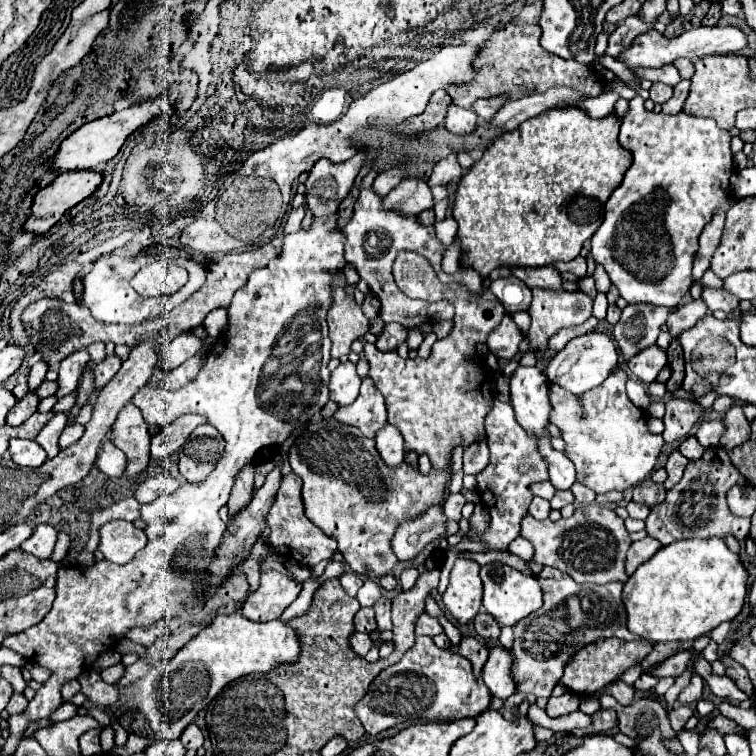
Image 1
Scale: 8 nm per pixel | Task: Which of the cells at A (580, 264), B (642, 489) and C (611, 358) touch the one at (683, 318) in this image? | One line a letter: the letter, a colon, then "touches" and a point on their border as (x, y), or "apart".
A: apart
B: apart
C: apart

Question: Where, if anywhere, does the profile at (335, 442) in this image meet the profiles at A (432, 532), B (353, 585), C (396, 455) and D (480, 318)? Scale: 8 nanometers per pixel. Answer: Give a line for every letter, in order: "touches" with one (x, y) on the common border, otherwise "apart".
A: touches (404, 522)
B: touches (356, 572)
C: touches (382, 459)
D: touches (441, 470)

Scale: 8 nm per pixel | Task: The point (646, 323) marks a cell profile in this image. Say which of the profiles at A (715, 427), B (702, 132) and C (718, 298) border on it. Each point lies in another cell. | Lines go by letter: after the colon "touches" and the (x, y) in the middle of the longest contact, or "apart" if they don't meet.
A: apart
B: touches (647, 303)
C: apart

